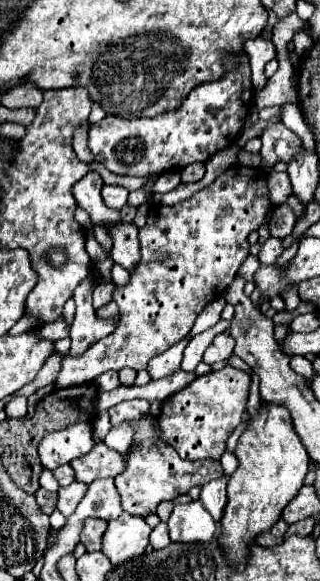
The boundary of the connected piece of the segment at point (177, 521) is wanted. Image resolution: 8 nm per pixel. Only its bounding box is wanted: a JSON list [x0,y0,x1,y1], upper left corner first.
[168,500,216,542]

